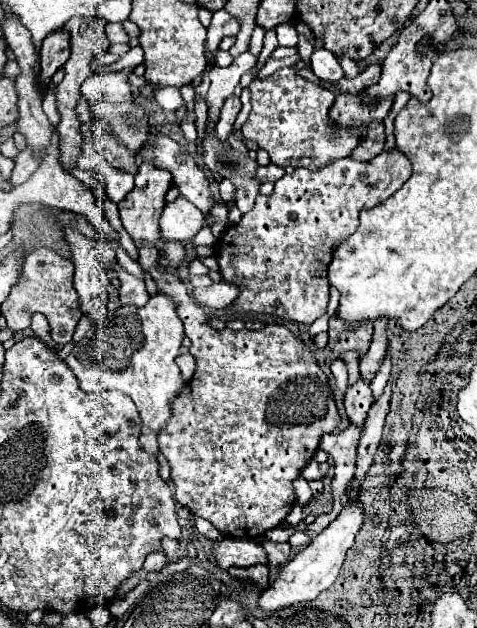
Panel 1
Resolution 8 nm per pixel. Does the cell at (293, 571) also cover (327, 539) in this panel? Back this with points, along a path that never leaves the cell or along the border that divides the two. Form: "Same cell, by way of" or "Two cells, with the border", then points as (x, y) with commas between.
Same cell, by way of (309, 554)

